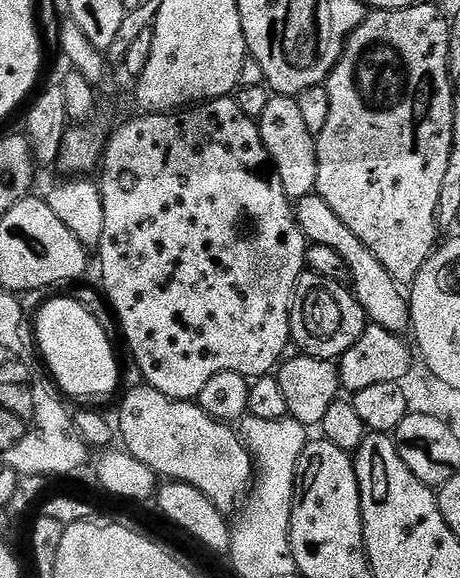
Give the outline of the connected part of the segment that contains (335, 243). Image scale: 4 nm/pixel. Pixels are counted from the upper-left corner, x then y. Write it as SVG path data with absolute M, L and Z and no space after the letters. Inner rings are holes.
M315 193L295 200L294 210L296 223L309 244L327 245L346 260L350 272L350 290L362 305L365 316L382 329L407 332L412 326L409 296L400 292L403 291L401 284L396 283L390 273L386 273L386 265L382 265L382 261L378 261L378 257L374 257L374 253L370 253L362 241L358 241L356 234L338 218L338 213L334 213L334 209L330 209L330 205L326 205L326 201L322 201L322 197Z

